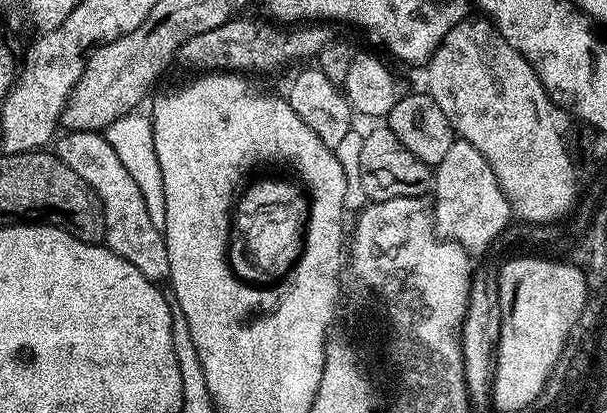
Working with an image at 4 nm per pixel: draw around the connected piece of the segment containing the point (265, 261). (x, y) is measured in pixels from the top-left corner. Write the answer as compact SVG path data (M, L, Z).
M262 177L253 181L241 190L232 210L228 256L230 267L240 280L248 285L269 287L288 276L300 259L310 206L307 194L297 180Z

